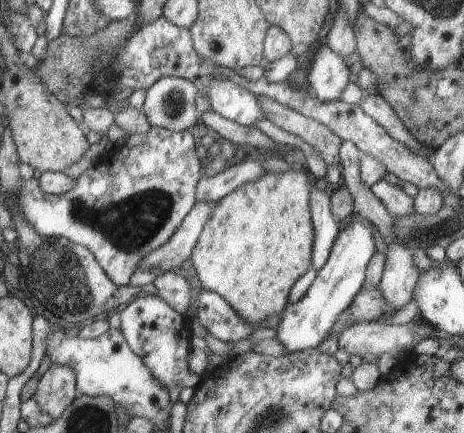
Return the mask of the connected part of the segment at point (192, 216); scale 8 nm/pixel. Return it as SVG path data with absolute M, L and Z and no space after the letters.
M196 201L193 209L185 216L169 241L150 251L140 261L139 266L142 268L161 268L164 273L173 267L181 267L183 262L190 259L192 249L195 247L216 203Z

